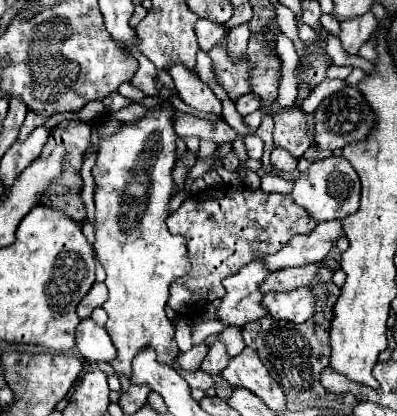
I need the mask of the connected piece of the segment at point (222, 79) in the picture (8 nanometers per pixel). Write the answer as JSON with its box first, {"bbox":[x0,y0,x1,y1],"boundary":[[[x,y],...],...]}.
{"bbox":[207,35,255,101],"boundary":[[[227,35],[221,45],[215,45],[207,55],[213,61],[215,77],[229,93],[231,101],[237,101],[241,95],[251,93],[251,69],[255,69],[255,65],[251,65],[249,57],[245,57],[245,61],[233,61],[231,53],[227,51]]]}

